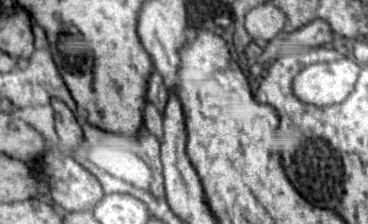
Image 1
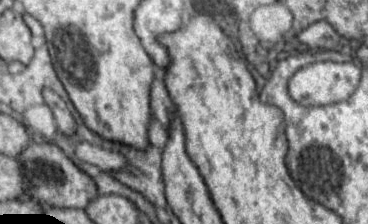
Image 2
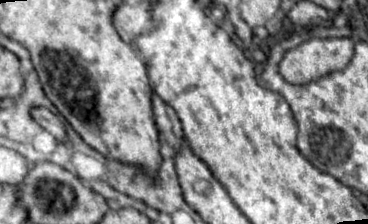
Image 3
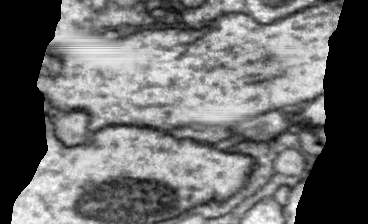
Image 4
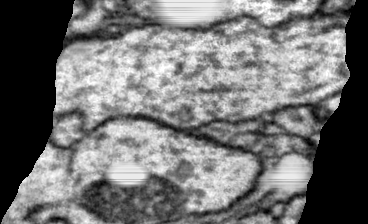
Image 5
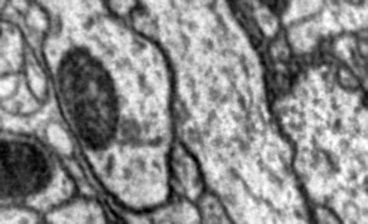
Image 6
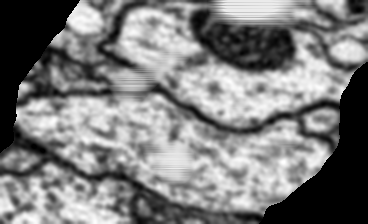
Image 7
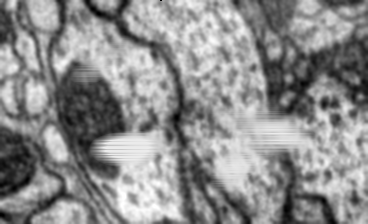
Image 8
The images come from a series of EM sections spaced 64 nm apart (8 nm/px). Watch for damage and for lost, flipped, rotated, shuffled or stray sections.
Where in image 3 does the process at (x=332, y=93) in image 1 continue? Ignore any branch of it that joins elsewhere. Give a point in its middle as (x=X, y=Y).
(x=308, y=61)

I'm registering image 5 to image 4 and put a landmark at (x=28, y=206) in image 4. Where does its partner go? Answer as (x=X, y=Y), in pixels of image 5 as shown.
(x=25, y=200)

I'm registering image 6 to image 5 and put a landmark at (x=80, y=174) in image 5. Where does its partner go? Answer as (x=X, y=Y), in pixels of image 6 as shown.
(x=93, y=32)

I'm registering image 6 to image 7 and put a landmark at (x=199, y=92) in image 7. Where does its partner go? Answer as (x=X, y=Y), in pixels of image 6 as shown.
(x=159, y=112)

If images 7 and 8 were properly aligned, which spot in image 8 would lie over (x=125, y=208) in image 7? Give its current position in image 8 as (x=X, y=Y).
(x=296, y=104)

